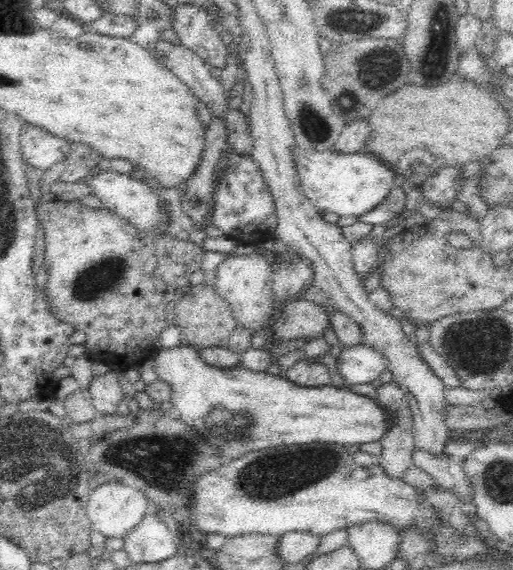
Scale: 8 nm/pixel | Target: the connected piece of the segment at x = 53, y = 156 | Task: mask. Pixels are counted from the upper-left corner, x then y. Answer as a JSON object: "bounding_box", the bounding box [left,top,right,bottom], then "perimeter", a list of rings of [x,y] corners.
{"bounding_box":[20,122,71,170],"perimeter":[[[24,122],[20,133],[20,146],[27,166],[37,170],[49,169],[65,161],[71,151],[71,140],[57,137],[43,127]]]}

